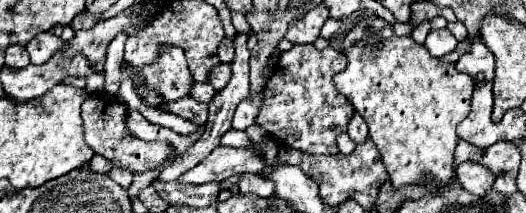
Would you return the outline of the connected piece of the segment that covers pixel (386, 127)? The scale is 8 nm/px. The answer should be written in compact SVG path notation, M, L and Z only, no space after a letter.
M376 16L362 18L348 32L344 38L344 54L348 56L348 68L336 74L334 82L370 126L370 140L380 150L392 186L400 188L406 184L424 184L426 176L432 176L436 186L452 180L454 150L458 144L456 126L470 114L474 80L468 74L458 72L452 64L444 64L440 58L430 56L424 46L416 44L410 36L396 36L392 26Z

